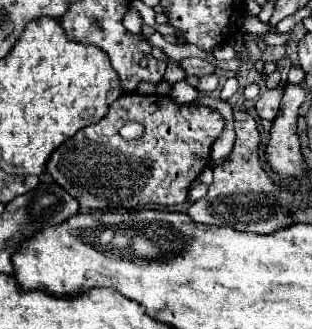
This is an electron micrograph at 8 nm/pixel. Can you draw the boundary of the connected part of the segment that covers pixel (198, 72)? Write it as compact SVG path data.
M190 57L190 59L184 59L182 61L182 67L186 71L186 75L196 75L196 77L202 77L202 75L210 75L210 73L216 73L216 65L206 61L206 59L196 59L196 57Z

